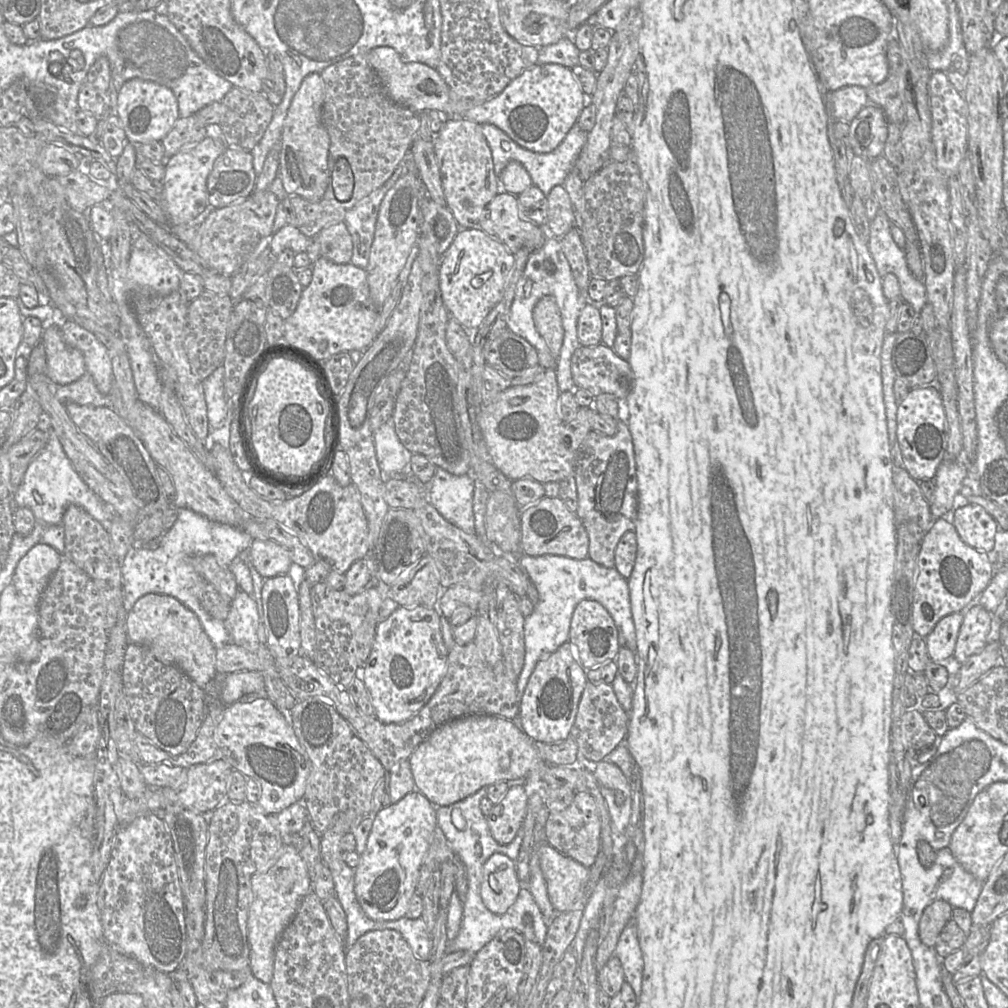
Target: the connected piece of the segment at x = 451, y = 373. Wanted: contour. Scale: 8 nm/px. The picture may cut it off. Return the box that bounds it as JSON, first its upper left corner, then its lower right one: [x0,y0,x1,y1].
[392,271,470,476]

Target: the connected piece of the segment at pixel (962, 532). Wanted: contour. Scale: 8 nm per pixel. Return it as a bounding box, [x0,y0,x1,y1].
[953,503,999,553]

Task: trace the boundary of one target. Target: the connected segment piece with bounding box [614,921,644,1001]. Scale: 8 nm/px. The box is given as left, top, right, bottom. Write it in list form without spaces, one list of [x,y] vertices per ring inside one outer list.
[[[634,921],[629,922],[623,929],[614,956],[620,959],[625,981],[633,988],[639,1001],[642,992],[644,961]]]

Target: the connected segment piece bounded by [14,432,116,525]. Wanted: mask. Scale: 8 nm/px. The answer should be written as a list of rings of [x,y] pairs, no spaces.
[[[54,432],[48,434],[46,447],[29,464],[14,499],[18,507],[29,508],[36,520],[45,525],[62,524],[63,514],[71,504],[82,507],[102,524],[108,523],[116,515],[80,478]]]

